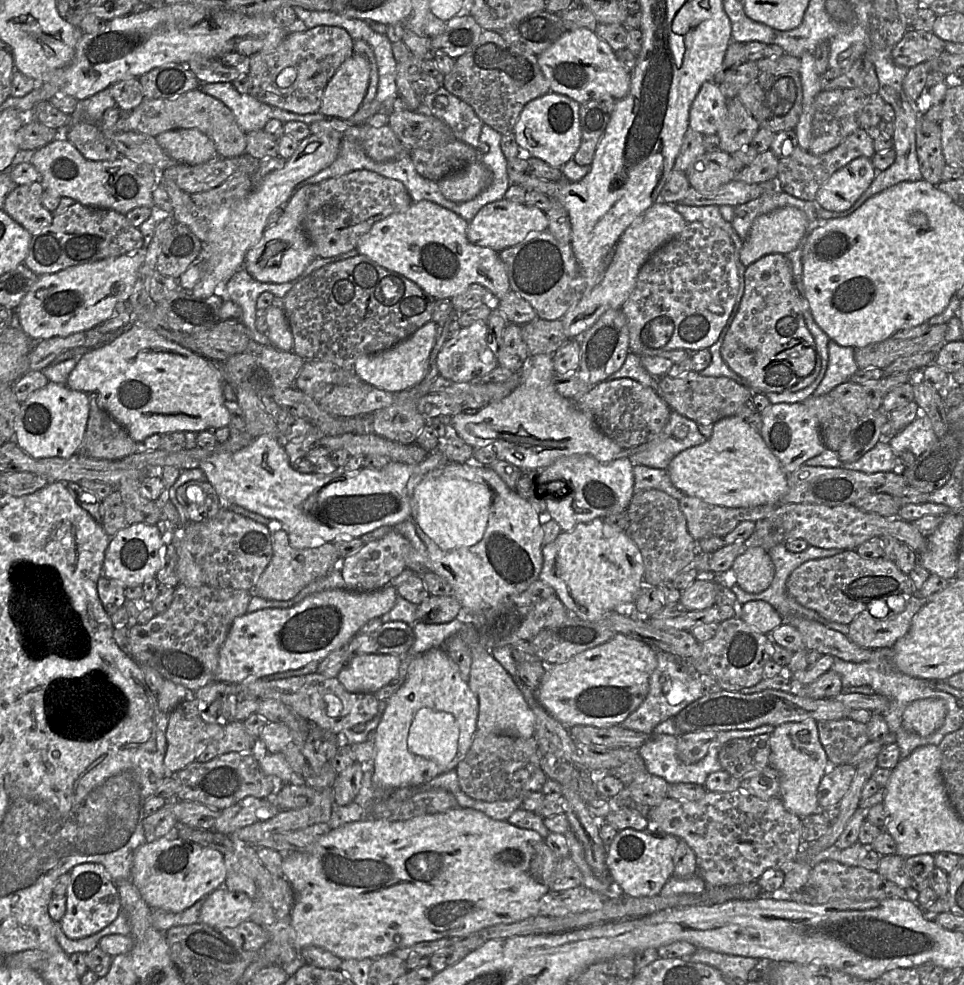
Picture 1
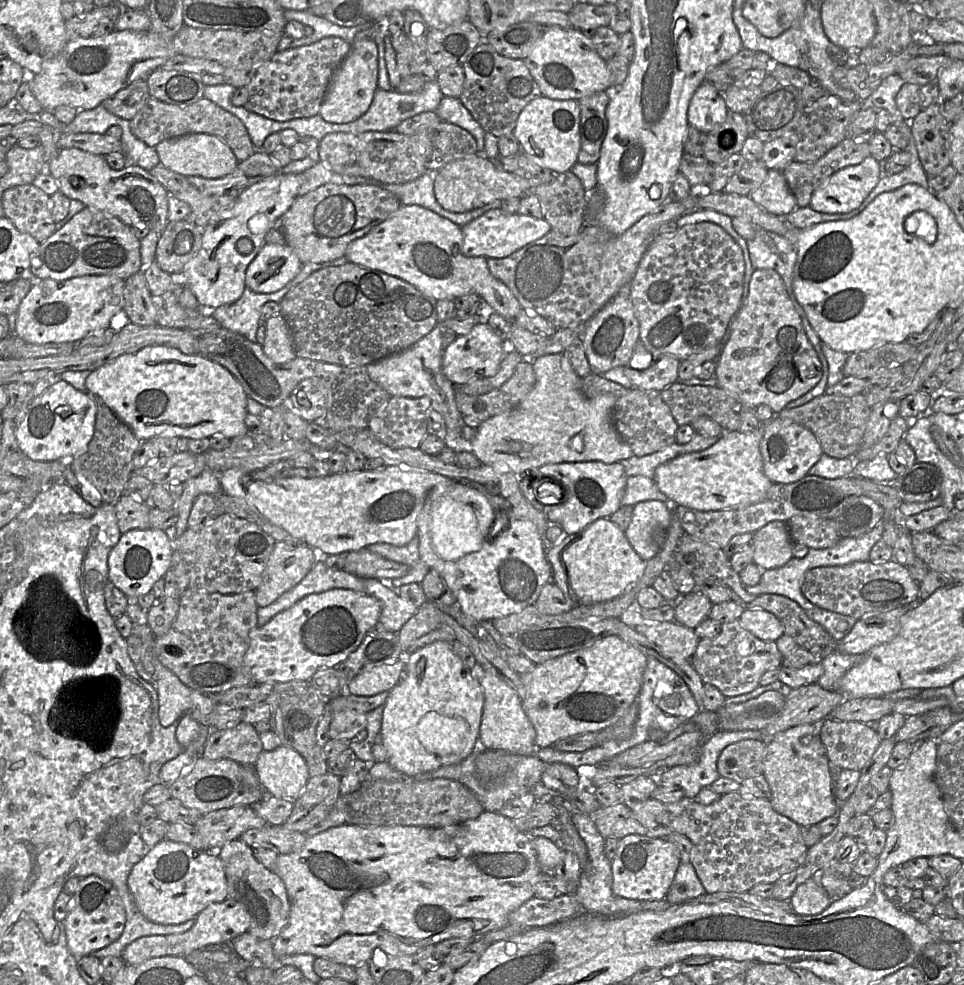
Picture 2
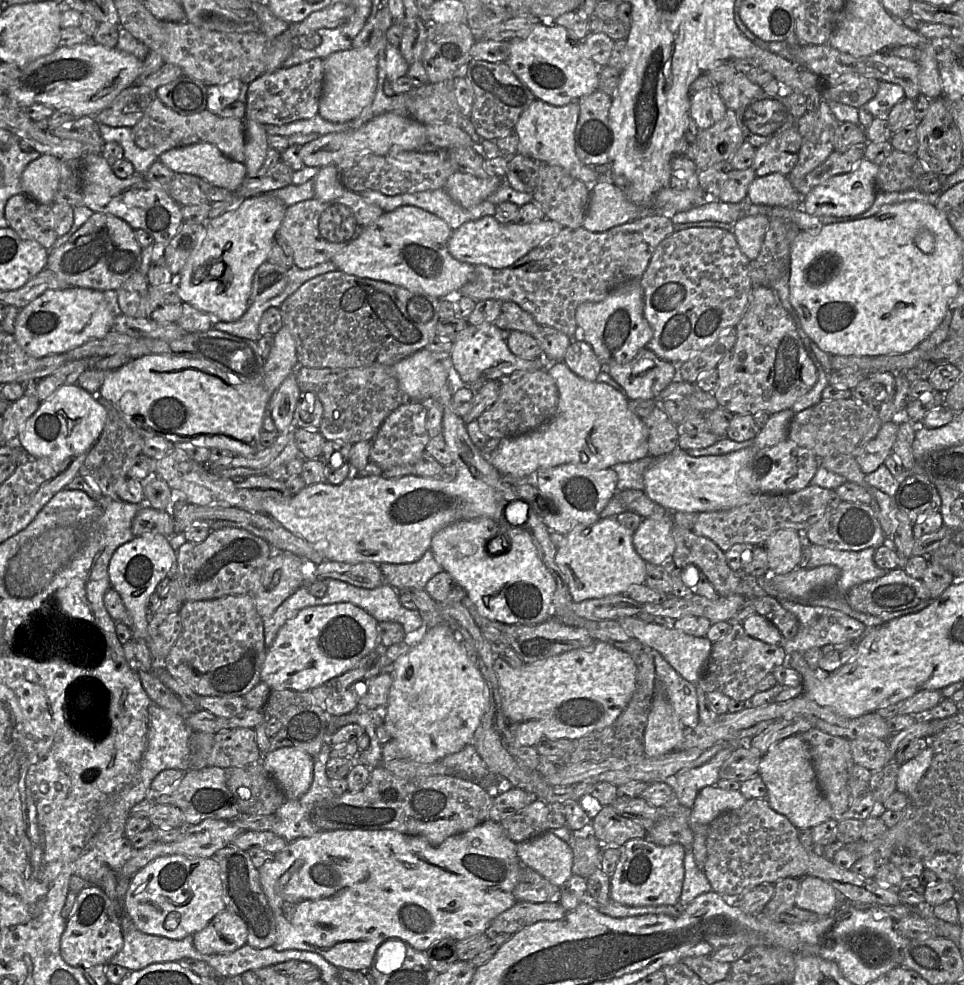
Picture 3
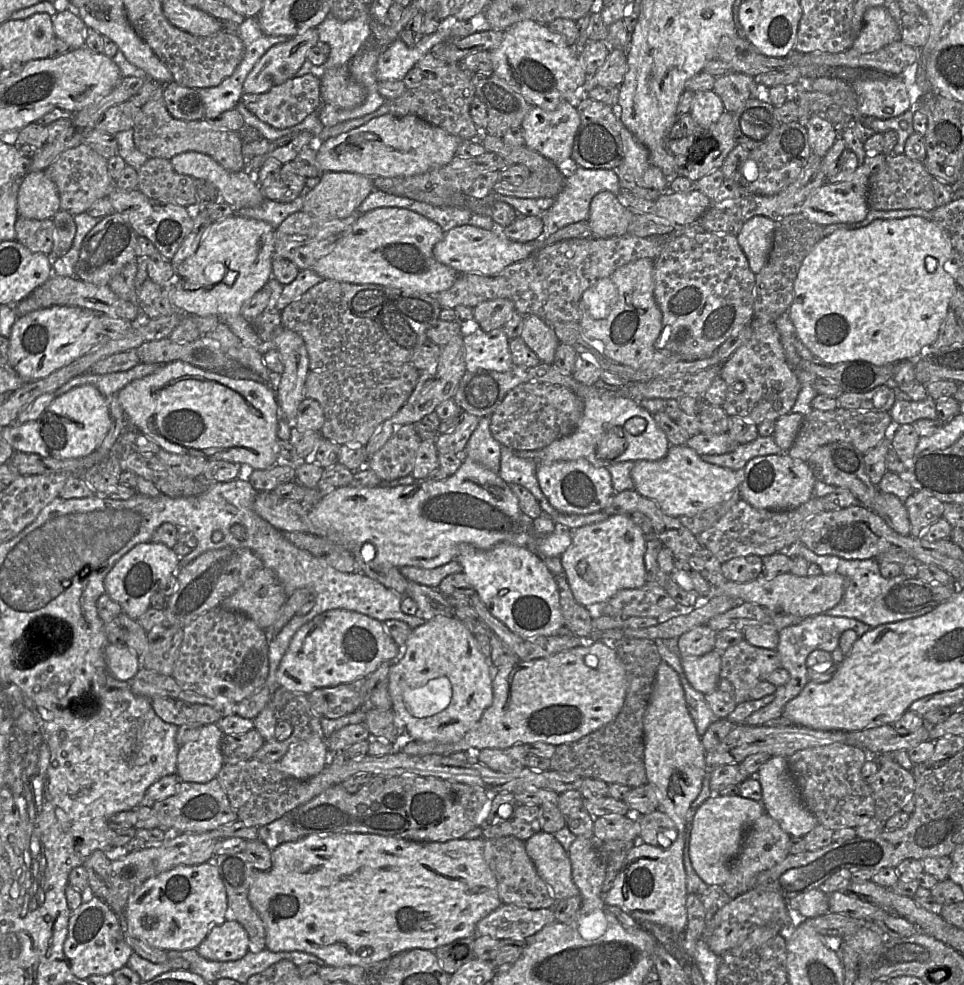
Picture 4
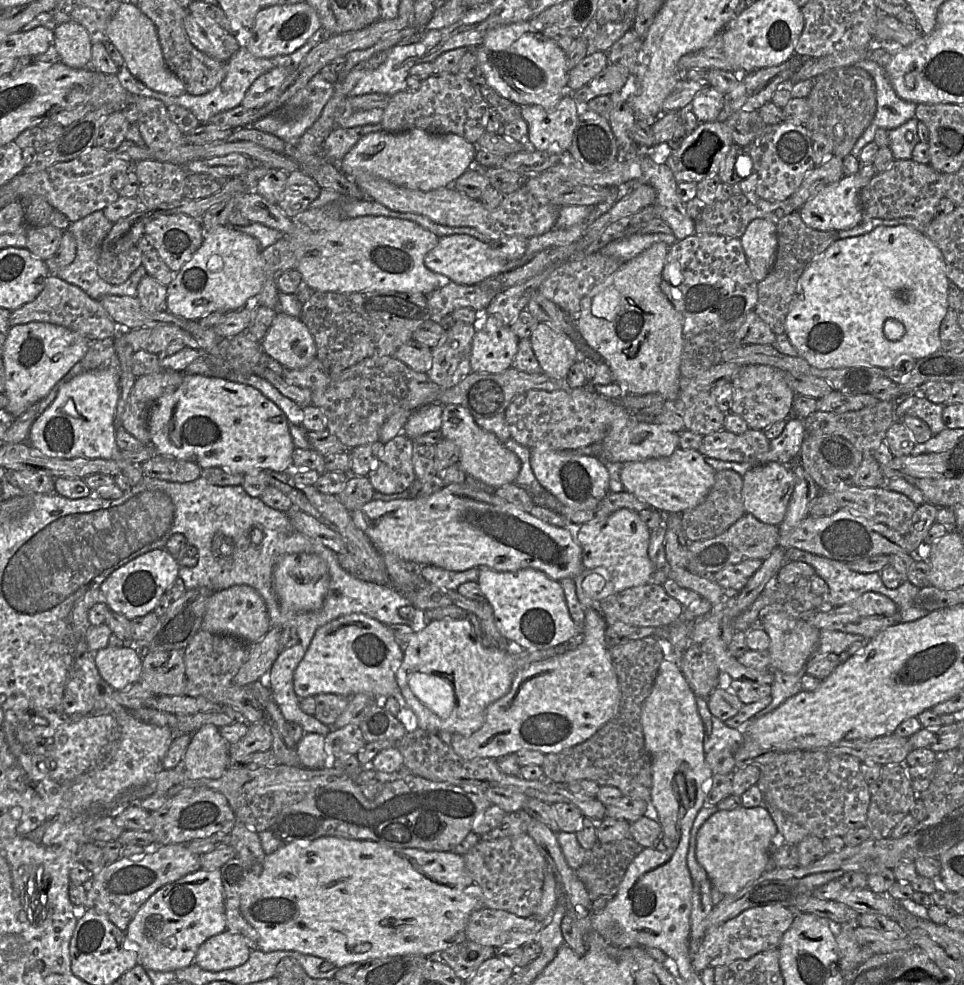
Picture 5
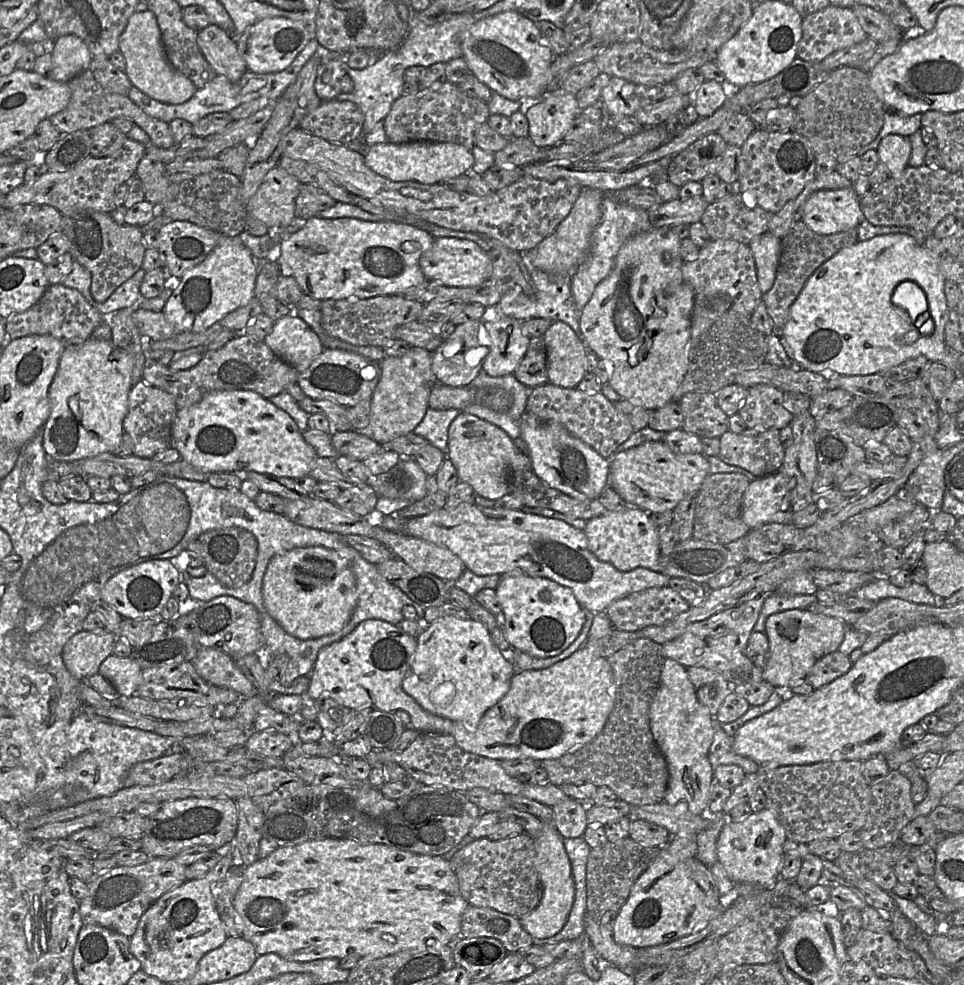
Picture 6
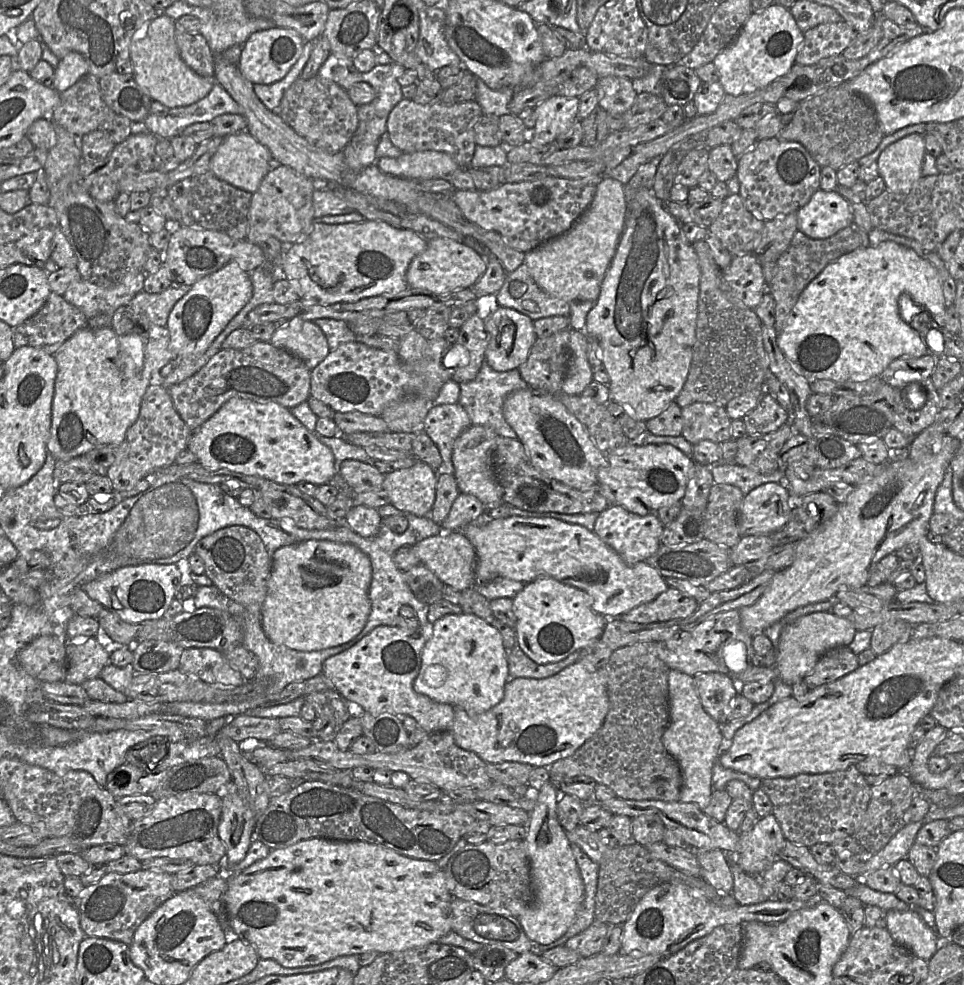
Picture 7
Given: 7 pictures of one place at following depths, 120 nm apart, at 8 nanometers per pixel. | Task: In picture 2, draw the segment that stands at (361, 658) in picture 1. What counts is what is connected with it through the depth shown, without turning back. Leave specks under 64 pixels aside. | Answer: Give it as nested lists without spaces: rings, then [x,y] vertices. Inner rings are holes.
[[[400,654],[399,659],[393,664],[363,669],[350,681],[346,692],[355,696],[374,696],[390,691],[402,679],[405,672],[404,654]]]

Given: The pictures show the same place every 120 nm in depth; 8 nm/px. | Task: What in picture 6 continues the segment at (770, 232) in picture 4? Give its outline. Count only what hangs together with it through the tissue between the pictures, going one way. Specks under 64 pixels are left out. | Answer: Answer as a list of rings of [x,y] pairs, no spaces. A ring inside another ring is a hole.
[[[769,231],[753,238],[749,247],[754,256],[757,280],[762,294],[773,286],[781,255],[781,239]]]

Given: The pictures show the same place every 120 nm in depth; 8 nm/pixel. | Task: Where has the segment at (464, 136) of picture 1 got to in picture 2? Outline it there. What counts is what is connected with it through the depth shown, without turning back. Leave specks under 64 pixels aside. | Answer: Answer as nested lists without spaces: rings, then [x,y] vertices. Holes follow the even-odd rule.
[[[443,96],[435,113],[442,121],[454,124],[469,132],[476,141],[477,153],[484,151],[485,131],[463,106],[459,99]]]

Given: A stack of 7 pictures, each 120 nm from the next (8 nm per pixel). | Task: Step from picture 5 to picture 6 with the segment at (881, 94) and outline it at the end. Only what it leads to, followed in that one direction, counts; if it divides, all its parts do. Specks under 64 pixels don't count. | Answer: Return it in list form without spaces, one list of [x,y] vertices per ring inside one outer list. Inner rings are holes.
[[[886,109],[884,123],[879,134],[870,144],[863,147],[859,151],[858,155],[861,157],[870,149],[877,150],[881,140],[889,134],[897,134],[904,137],[909,137],[916,131],[920,130],[921,127],[921,114],[918,113],[907,116],[896,111]]]

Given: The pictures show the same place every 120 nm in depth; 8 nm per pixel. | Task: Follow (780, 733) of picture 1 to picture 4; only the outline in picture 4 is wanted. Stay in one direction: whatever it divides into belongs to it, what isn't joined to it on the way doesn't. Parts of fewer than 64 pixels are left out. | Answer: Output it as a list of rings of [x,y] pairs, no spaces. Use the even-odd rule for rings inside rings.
[[[771,756],[758,770],[756,777],[762,788],[762,805],[780,827],[791,837],[804,837],[819,823],[815,815],[804,805],[787,758]]]

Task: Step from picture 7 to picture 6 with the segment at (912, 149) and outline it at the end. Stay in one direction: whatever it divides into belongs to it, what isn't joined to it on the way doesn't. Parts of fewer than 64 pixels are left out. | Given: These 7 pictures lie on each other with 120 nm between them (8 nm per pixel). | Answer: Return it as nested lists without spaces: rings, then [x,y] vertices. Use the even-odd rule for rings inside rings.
[[[889,134],[879,143],[877,153],[879,161],[887,167],[890,176],[899,176],[909,165],[910,140],[908,137]]]

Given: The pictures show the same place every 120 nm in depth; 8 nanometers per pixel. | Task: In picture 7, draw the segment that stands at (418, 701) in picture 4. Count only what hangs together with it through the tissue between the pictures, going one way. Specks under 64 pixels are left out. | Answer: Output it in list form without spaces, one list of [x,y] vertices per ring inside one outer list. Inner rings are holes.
[[[447,614],[432,624],[432,635],[421,652],[421,666],[413,690],[435,702],[484,713],[504,697],[509,680],[507,651],[498,630],[471,614]]]

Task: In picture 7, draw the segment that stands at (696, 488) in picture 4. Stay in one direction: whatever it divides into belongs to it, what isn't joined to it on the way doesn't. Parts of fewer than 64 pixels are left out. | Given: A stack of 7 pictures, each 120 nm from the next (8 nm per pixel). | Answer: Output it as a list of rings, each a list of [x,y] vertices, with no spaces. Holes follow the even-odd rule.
[[[628,442],[606,455],[607,464],[598,470],[598,484],[611,504],[621,505],[627,510],[641,516],[656,513],[659,509],[669,507],[681,501],[687,481],[692,475],[696,462],[671,444],[637,445]]]

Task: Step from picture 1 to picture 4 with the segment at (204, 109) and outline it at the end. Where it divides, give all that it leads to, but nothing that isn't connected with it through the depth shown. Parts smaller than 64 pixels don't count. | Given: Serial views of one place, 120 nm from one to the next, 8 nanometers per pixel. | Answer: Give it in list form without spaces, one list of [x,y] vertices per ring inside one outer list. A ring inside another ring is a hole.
[[[159,87],[141,108],[138,123],[133,130],[136,148],[150,158],[170,160],[177,154],[194,151],[210,156],[227,171],[237,172],[244,169],[241,132],[213,126],[205,118],[194,121],[174,118],[166,107],[163,87]]]

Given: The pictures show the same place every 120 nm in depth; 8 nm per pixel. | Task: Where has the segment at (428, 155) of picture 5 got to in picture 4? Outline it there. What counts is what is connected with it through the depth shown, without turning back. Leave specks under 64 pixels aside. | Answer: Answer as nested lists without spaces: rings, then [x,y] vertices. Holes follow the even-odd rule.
[[[388,113],[358,128],[327,139],[319,145],[316,158],[321,172],[352,172],[368,177],[403,177],[422,174],[448,164],[457,155],[461,143],[463,140],[460,137],[451,135],[417,116],[396,117]]]

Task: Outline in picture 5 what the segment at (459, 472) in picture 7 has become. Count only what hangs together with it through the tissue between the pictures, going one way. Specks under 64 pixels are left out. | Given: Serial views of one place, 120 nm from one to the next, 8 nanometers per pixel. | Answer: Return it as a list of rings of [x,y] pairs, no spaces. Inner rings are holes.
[[[454,404],[444,405],[440,430],[444,439],[454,441],[460,448],[459,464],[467,475],[495,489],[505,484],[515,483],[521,469],[519,457],[494,433],[482,429],[466,407]]]

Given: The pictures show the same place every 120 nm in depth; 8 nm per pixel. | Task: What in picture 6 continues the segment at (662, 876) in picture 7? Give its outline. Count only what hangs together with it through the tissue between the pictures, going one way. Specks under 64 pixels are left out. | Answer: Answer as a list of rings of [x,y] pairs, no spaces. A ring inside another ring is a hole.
[[[630,837],[591,849],[586,865],[587,916],[600,917],[606,911],[619,912],[641,874],[656,859],[660,847],[643,846]]]

